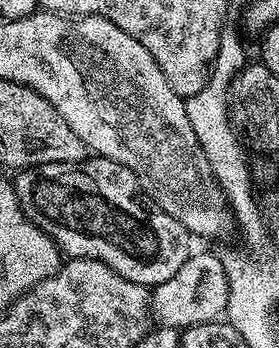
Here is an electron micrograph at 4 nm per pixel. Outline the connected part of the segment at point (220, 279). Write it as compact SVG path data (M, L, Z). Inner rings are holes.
M193 252L166 283L151 290L150 300L153 318L171 329L183 331L207 321L221 320L228 311L228 280L219 256L215 252Z

